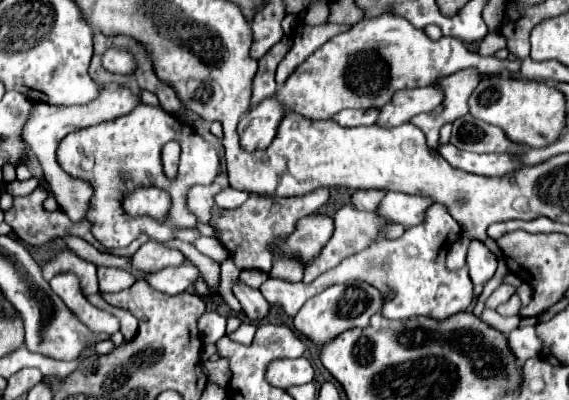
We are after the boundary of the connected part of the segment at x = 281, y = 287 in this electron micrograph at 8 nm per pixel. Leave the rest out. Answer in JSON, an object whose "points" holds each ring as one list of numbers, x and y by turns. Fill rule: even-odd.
{"points":[[433,204,425,212,425,220,413,228,407,228,405,234,397,240,377,240,367,250,353,254,339,262,335,268,323,272,313,282,289,282,281,278,269,278,259,290,271,306,281,308,287,316,295,316,299,308,313,298,315,294,323,292,327,286,347,282,351,278,367,280,369,284,377,286,383,292,393,292,385,302,385,316,387,318,413,318,413,316,431,316,443,320,457,312,467,310,473,298,473,284,469,280,469,270,461,268,457,272,449,272,445,268,445,256,451,244,459,238,459,222,443,208,443,204]]}

